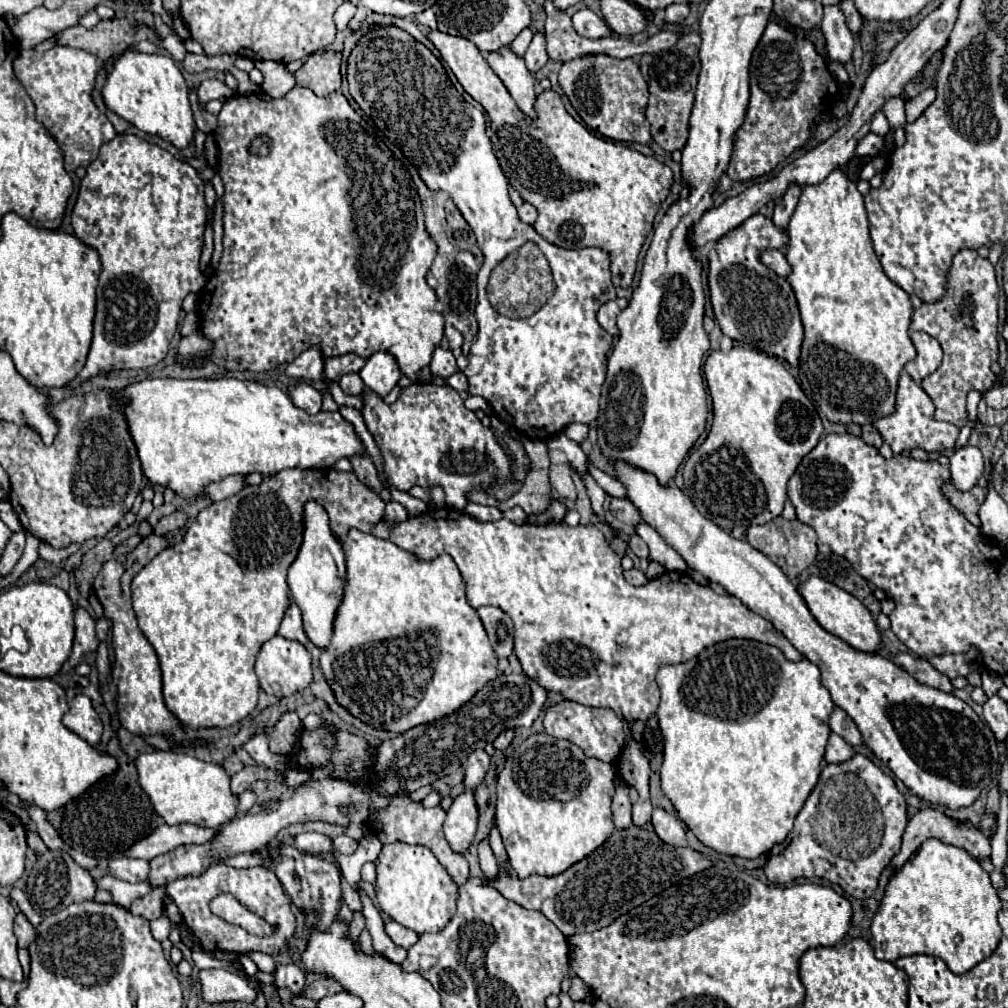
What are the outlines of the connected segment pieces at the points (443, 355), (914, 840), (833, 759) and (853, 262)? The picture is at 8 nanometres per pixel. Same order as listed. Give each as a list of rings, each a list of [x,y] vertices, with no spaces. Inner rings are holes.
[[[438,347],[438,349],[434,351],[432,363],[430,363],[430,371],[432,371],[434,375],[444,377],[444,379],[450,377],[452,373],[456,373],[458,367],[456,367],[456,359],[454,359],[452,351],[446,351],[446,349]]]
[[[930,807],[930,809],[918,811],[918,813],[908,821],[908,825],[906,825],[906,829],[904,829],[904,835],[902,835],[902,847],[900,847],[900,851],[898,851],[898,853],[892,857],[892,861],[890,861],[892,871],[896,873],[896,871],[916,853],[916,849],[918,849],[926,839],[930,839],[930,837],[938,837],[942,843],[962,847],[962,849],[966,849],[966,851],[968,851],[972,857],[976,857],[976,859],[988,859],[988,857],[990,857],[990,841],[988,841],[972,823],[958,823],[958,821],[946,817],[942,811]]]
[[[830,733],[824,759],[826,759],[828,763],[844,763],[844,761],[848,761],[852,755],[854,755],[852,745],[848,745],[840,735]]]
[[[836,167],[836,171],[832,171],[816,187],[802,189],[798,207],[788,223],[786,259],[792,271],[786,279],[796,295],[804,325],[798,381],[806,397],[820,407],[828,421],[842,425],[866,425],[892,415],[896,409],[896,385],[900,371],[916,357],[916,349],[908,335],[912,317],[910,295],[886,277],[880,261],[876,259],[868,231],[864,199],[856,185],[848,181],[842,167]]]

